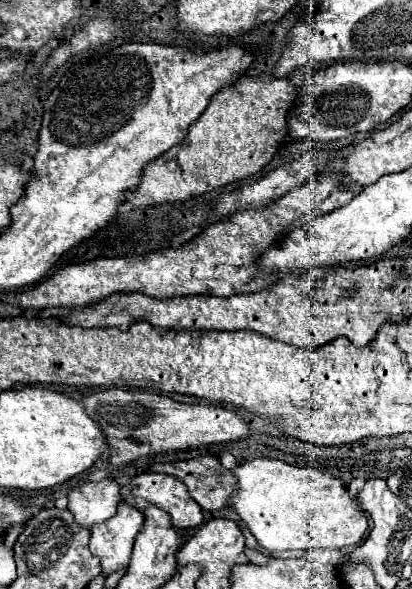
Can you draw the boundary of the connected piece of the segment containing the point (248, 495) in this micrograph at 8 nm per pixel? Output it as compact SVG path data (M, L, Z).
M255 458L239 464L233 470L237 478L235 492L231 496L231 508L241 518L241 522L251 530L263 550L285 552L285 550L307 550L307 548L327 548L327 550L347 550L347 546L357 546L367 532L367 518L359 504L349 496L345 484L331 474L325 474L309 466L291 466L281 460Z

